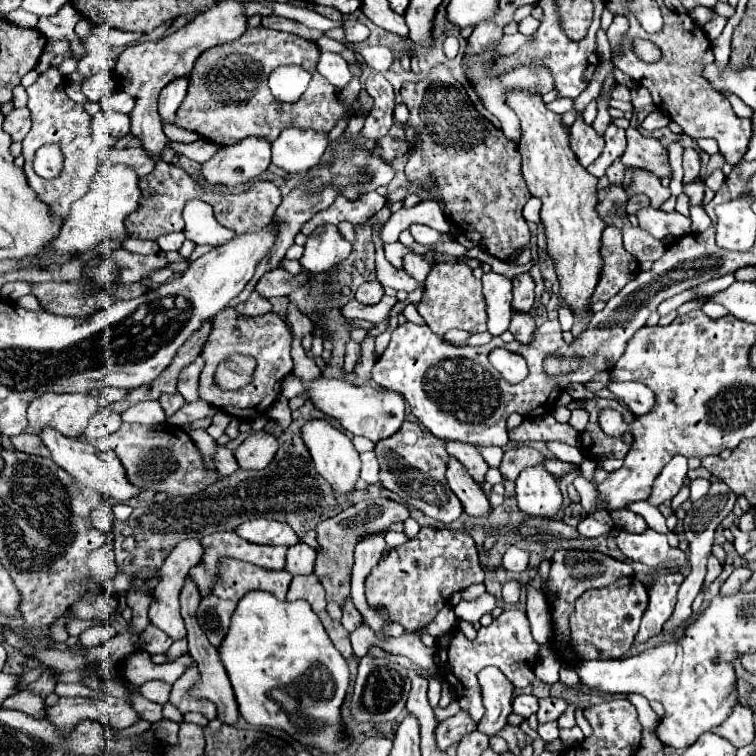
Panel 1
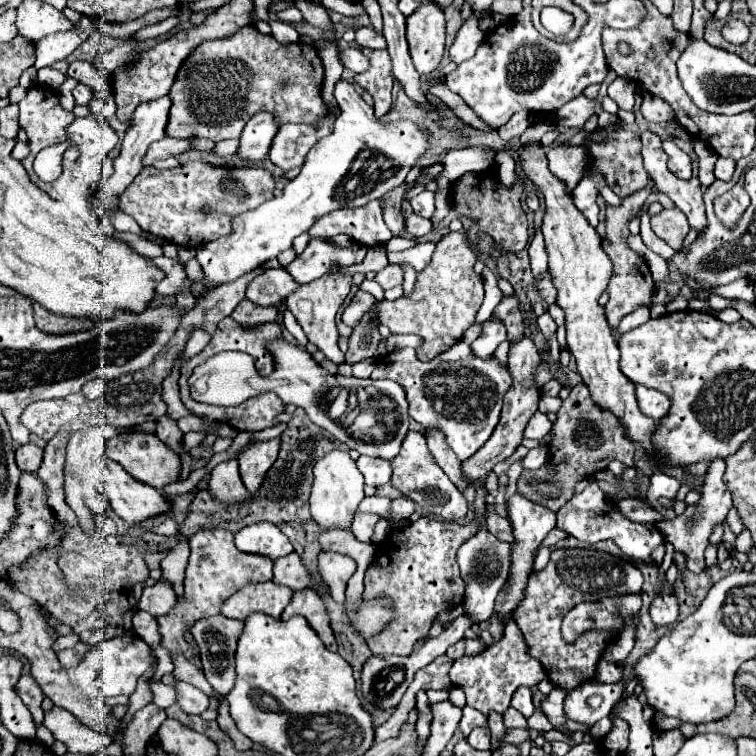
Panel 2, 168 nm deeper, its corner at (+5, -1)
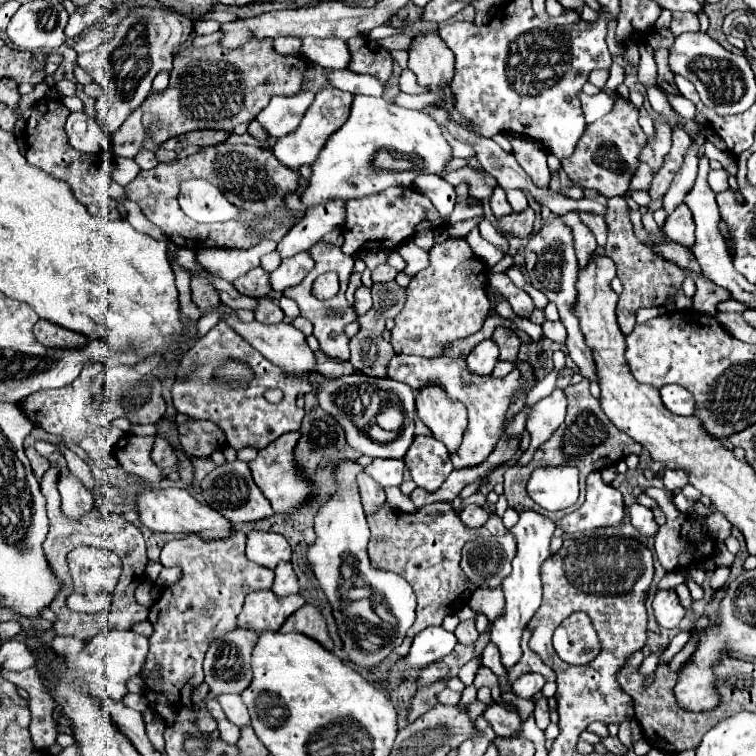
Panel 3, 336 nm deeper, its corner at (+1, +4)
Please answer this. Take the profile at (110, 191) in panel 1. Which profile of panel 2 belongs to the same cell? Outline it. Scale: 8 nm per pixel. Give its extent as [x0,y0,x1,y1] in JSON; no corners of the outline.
[99,96,171,214]

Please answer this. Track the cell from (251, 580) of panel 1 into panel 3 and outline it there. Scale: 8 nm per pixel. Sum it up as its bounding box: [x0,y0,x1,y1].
[237,591,305,633]

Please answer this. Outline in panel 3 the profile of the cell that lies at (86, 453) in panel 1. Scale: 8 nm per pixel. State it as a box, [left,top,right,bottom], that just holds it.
[139,487,233,539]

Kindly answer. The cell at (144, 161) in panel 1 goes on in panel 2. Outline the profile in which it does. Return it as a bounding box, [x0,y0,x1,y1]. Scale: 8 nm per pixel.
[143,138,191,166]

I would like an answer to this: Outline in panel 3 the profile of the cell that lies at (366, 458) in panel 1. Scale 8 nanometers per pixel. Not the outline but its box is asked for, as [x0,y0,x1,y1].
[365,459,403,487]

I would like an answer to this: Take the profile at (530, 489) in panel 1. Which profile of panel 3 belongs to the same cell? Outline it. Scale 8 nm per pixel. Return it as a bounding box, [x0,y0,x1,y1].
[491,511,555,669]

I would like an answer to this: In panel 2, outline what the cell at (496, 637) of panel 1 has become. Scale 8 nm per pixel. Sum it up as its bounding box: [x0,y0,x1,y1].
[449,618,545,716]

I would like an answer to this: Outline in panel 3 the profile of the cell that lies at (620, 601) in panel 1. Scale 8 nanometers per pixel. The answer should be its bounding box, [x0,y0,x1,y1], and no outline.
[553,613,601,665]

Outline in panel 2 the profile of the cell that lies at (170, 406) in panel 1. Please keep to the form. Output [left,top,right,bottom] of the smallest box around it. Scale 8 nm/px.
[155,414,183,454]

